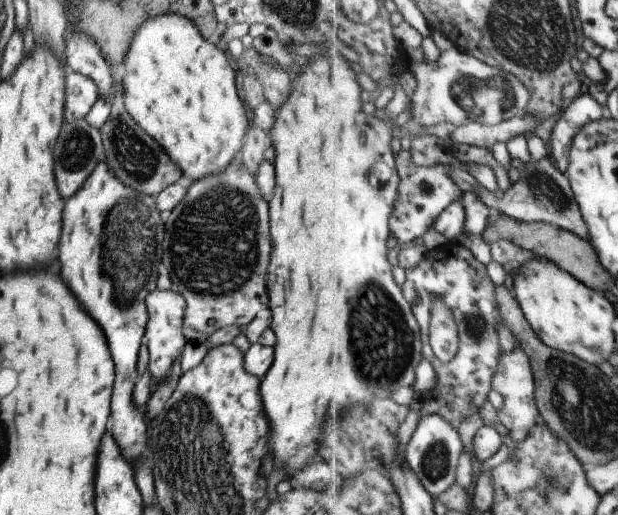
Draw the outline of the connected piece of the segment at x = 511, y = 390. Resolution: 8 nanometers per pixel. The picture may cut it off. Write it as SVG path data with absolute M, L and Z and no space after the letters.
M521 345L515 351L502 355L502 364L498 373L493 377L493 390L504 397L504 406L499 410L499 420L508 428L513 439L520 444L530 439L531 432L537 427L537 415L541 415L536 398L537 382L532 359Z

